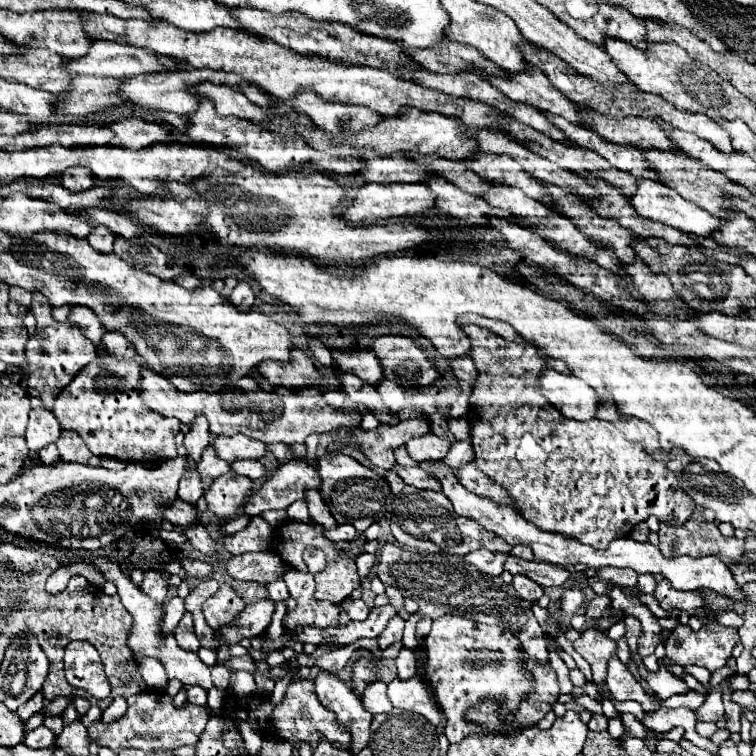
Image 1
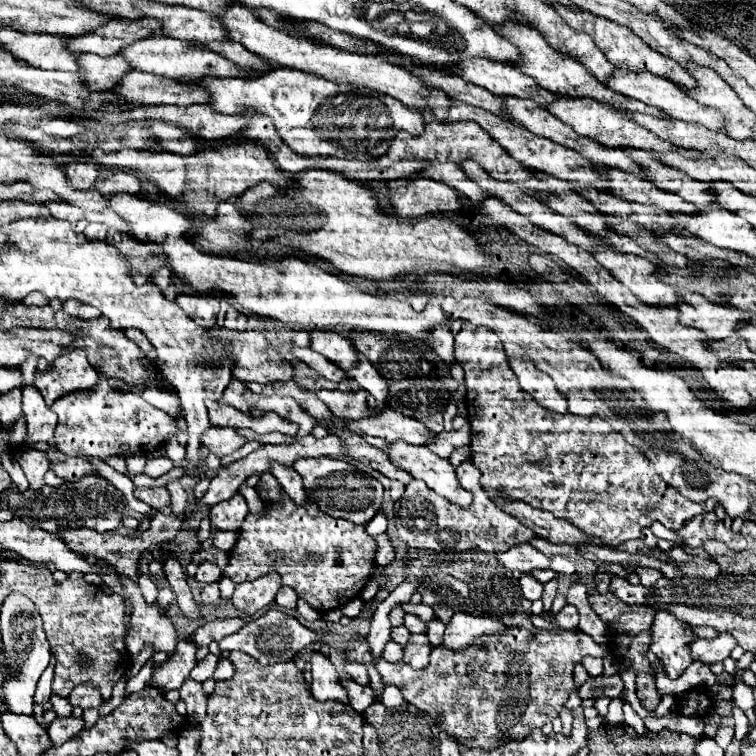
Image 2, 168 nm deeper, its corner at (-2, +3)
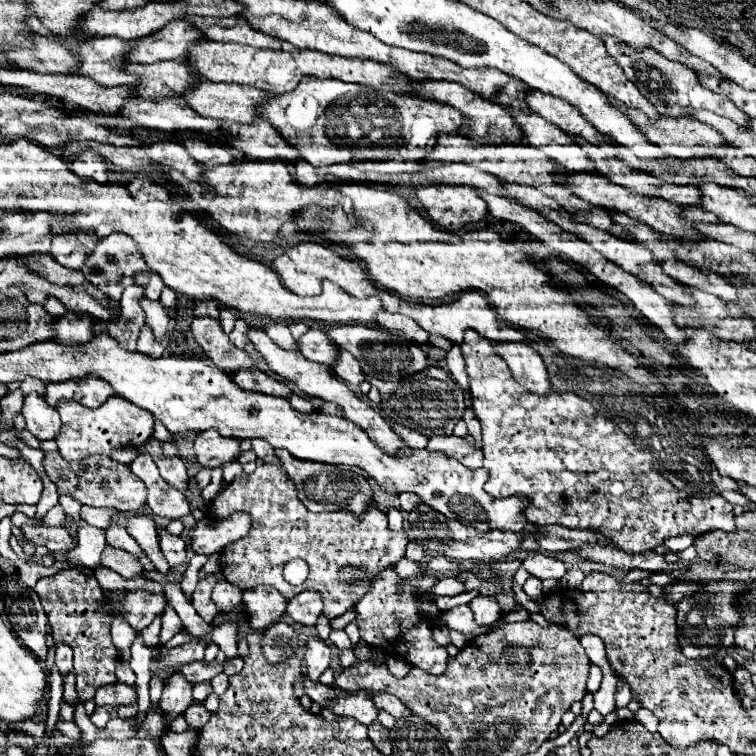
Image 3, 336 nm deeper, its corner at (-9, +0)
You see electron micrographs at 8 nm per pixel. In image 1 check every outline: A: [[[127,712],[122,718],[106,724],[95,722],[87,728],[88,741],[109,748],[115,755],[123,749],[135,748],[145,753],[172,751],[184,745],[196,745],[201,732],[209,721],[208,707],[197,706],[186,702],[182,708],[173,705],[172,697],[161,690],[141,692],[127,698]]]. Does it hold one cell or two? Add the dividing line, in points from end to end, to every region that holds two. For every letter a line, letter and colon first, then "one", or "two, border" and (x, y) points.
A: one

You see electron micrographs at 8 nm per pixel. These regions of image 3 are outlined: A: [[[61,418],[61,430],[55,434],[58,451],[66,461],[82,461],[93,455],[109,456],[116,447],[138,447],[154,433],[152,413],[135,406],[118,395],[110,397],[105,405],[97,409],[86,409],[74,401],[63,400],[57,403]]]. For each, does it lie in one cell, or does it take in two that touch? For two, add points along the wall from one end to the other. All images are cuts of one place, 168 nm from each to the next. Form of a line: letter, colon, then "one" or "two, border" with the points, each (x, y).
A: one

